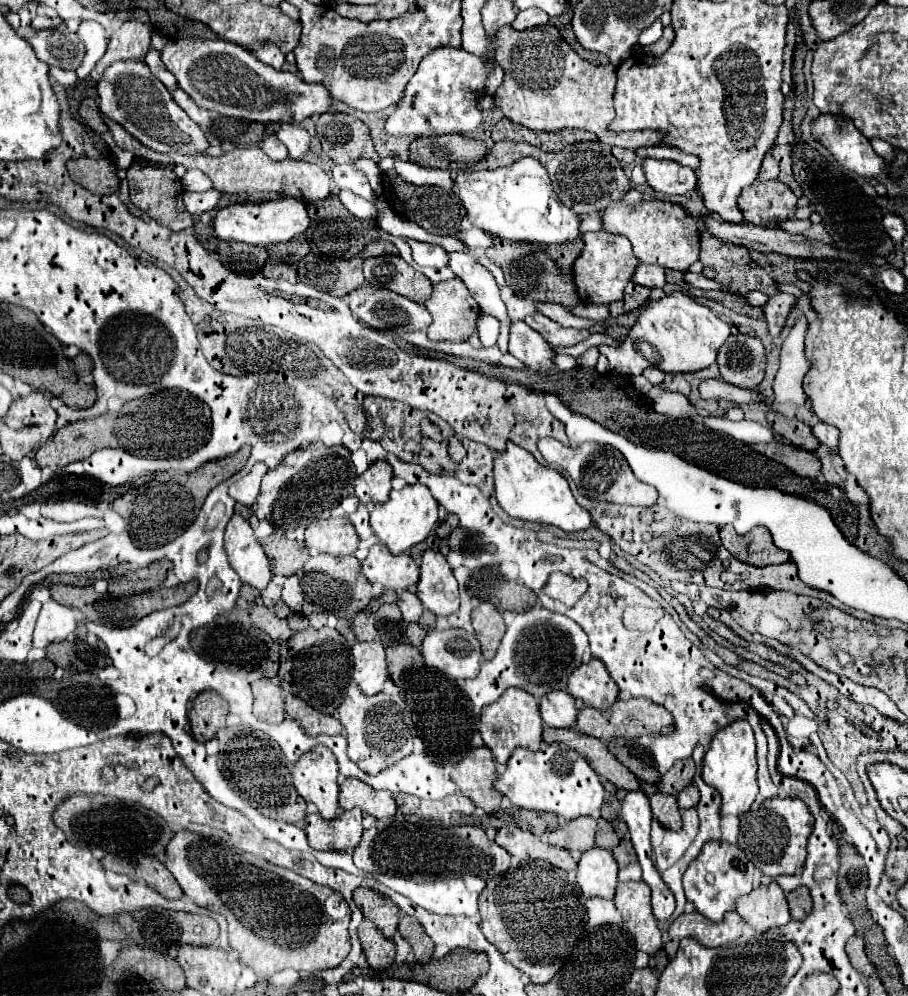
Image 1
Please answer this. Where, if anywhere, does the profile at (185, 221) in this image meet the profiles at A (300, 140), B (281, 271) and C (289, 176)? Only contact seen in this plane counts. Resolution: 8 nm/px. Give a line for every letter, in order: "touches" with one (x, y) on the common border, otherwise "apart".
A: apart
B: apart
C: touches (154, 163)

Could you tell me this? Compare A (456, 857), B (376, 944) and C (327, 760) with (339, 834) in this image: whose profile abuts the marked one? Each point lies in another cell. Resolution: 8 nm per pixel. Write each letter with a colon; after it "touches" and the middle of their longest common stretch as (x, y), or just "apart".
A: touches (359, 842)
B: apart
C: touches (326, 818)

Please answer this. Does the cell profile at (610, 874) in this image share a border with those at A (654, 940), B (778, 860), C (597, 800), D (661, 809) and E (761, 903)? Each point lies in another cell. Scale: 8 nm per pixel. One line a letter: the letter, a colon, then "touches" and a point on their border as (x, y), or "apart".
A: touches (615, 890)
B: apart
C: apart
D: apart
E: apart

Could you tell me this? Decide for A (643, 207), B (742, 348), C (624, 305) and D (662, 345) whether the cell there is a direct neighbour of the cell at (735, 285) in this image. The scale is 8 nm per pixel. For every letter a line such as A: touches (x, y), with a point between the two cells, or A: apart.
A: touches (700, 244)
B: apart
C: apart
D: apart

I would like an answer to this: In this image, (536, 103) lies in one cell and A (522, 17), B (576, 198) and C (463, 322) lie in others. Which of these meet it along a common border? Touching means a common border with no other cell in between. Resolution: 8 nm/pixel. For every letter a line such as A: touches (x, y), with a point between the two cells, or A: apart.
A: touches (527, 28)
B: touches (611, 151)
C: apart

